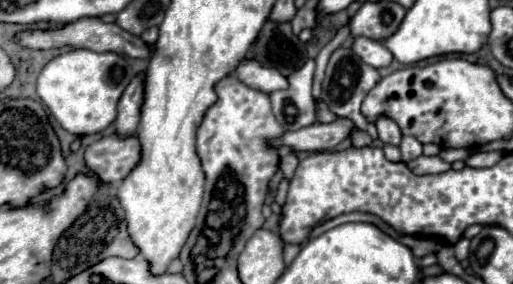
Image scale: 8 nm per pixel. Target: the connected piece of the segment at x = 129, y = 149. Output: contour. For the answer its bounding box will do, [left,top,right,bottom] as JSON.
[86,133,140,181]

